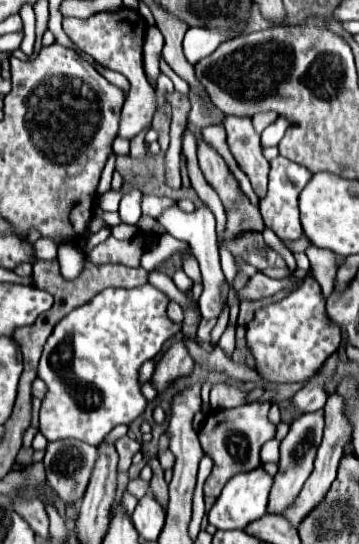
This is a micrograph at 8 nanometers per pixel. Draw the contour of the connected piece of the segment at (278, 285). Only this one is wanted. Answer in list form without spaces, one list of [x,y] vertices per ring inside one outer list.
[[[258,272],[254,278],[248,280],[248,286],[237,291],[237,297],[239,302],[242,302],[242,300],[258,300],[258,298],[264,298],[264,296],[272,296],[278,290],[288,289],[296,284],[298,280],[299,278],[295,276],[277,280],[268,278],[262,272]]]

